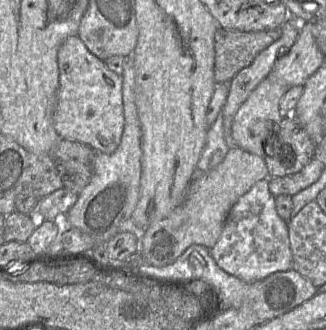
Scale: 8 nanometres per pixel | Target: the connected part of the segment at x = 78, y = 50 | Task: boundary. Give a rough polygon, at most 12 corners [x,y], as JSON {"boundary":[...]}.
{"boundary":[[78,36],[57,54],[61,139],[113,153],[122,77]]}

